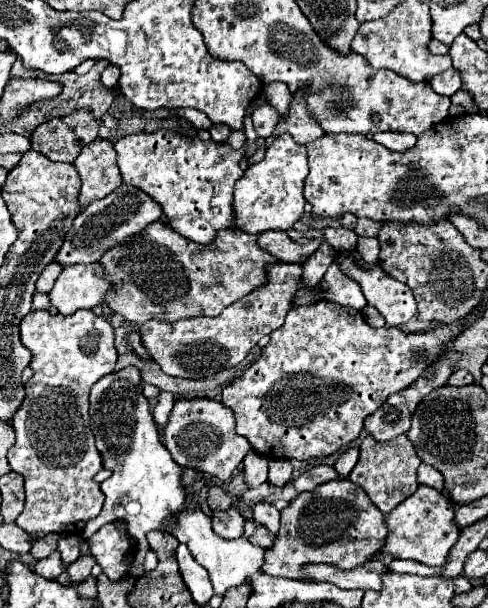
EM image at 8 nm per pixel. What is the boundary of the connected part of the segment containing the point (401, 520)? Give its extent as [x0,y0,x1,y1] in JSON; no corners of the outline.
[382,485,460,565]

